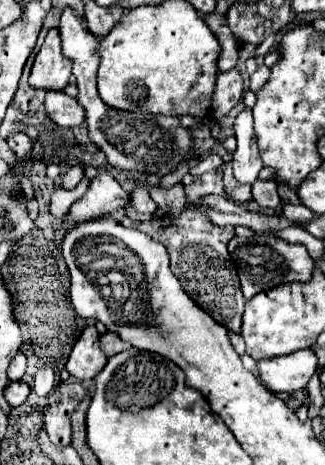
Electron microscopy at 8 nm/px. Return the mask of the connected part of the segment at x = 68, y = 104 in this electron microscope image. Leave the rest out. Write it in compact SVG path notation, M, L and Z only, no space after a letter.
M47 92L45 106L49 118L63 128L75 128L85 122L85 110L81 104L63 92Z

